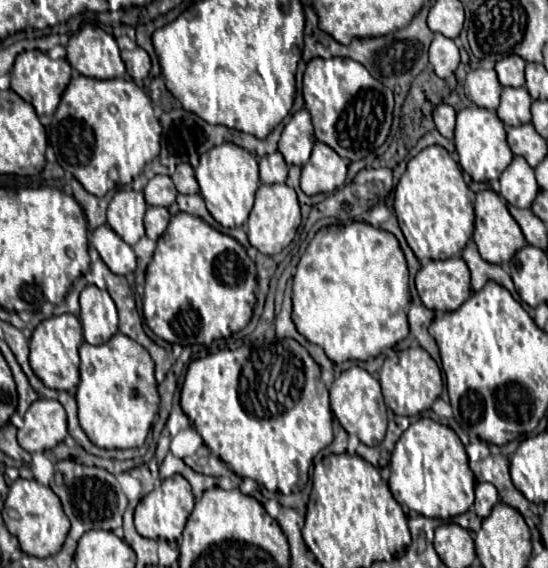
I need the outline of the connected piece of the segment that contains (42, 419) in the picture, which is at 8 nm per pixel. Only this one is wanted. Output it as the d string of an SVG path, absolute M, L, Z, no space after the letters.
M35 400L23 420L25 426L17 432L17 440L27 452L51 450L67 434L67 416L57 400Z

